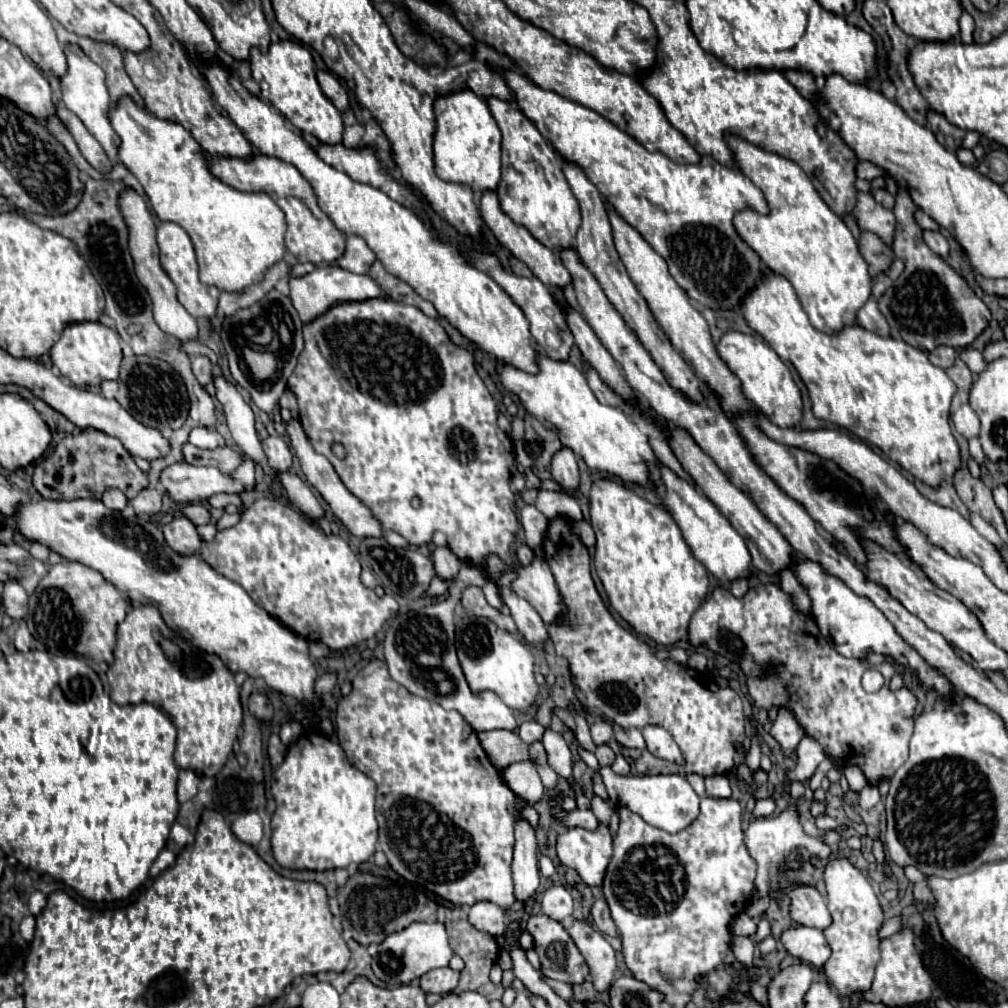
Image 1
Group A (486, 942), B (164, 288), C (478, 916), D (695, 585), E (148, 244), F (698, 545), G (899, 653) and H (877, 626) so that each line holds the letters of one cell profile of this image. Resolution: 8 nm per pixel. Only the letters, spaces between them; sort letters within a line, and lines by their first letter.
A
B E
C
D
F
G H

